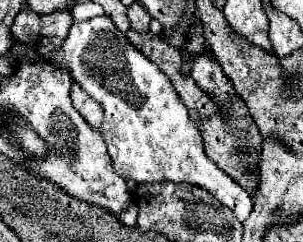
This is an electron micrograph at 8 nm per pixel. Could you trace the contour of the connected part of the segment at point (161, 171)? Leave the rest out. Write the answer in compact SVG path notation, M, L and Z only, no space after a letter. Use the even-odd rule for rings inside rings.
M107 16L75 22L71 26L67 38L63 40L63 44L57 48L57 54L51 56L51 60L47 60L47 56L39 56L39 62L49 62L49 64L69 72L73 82L77 82L93 100L97 100L101 104L105 118L103 118L99 132L107 144L113 168L123 180L135 180L135 182L171 180L171 182L197 184L197 186L207 188L221 204L231 208L241 222L251 214L253 200L247 194L247 190L239 188L239 184L235 184L235 180L231 180L231 176L223 174L221 168L215 162L211 162L207 158L207 154L203 152L203 138L199 136L199 128L193 124L193 120L191 120L183 100L179 98L177 90L173 88L171 80L167 80L167 76L159 70L159 66L153 64L151 60L147 60L147 56L143 56L127 40L127 36L123 32L119 32L115 28L115 24L111 24L111 20Z

